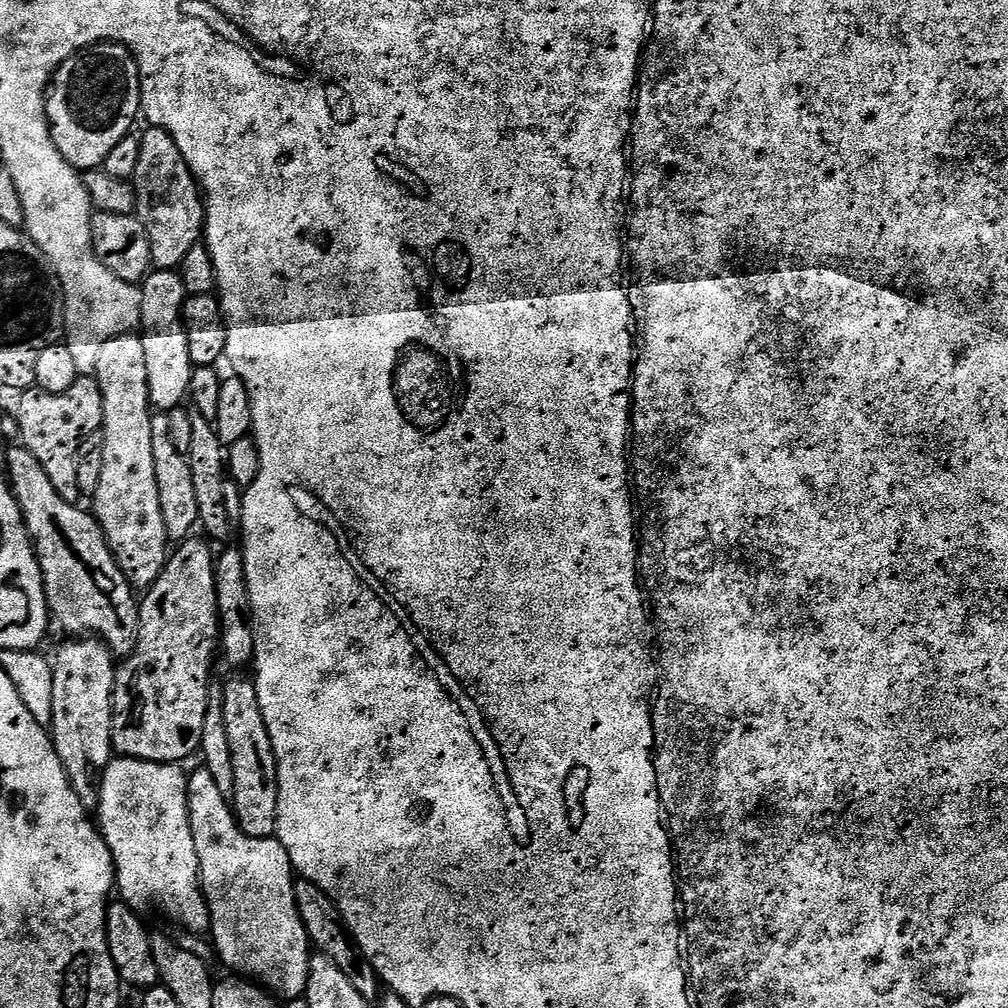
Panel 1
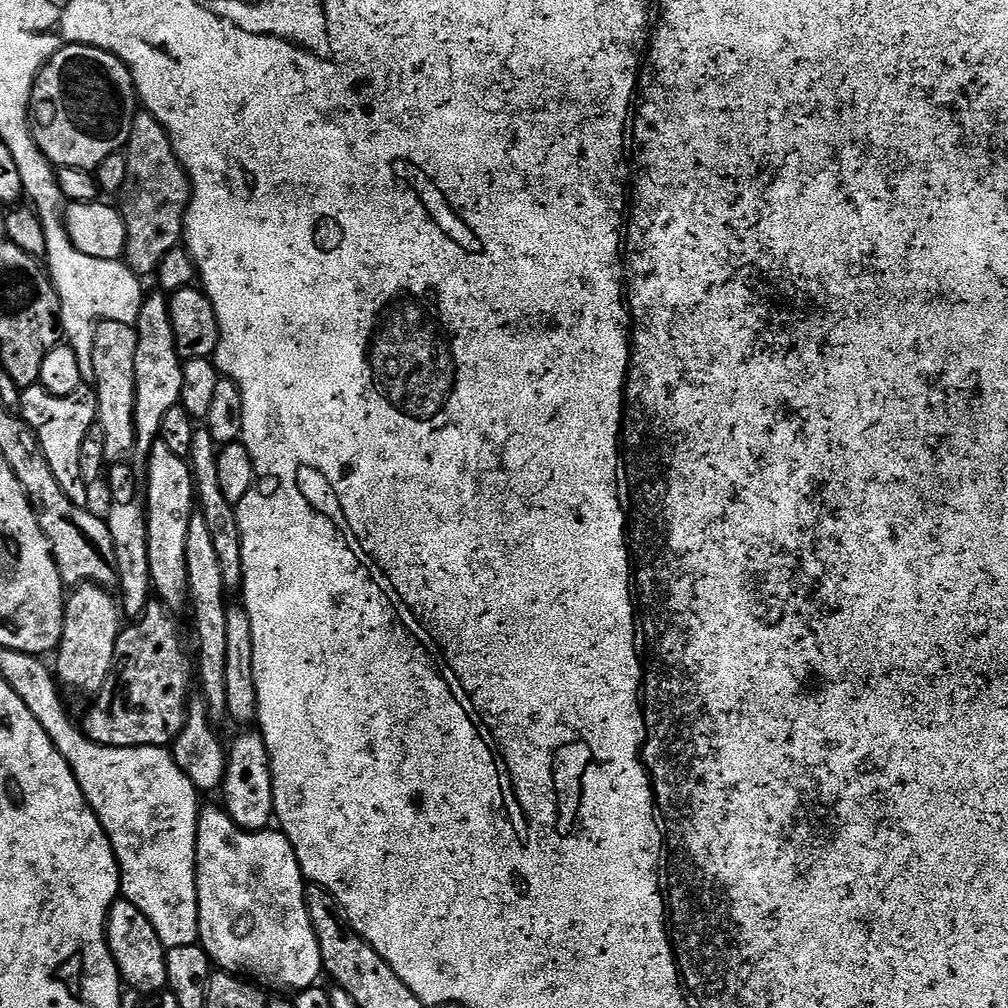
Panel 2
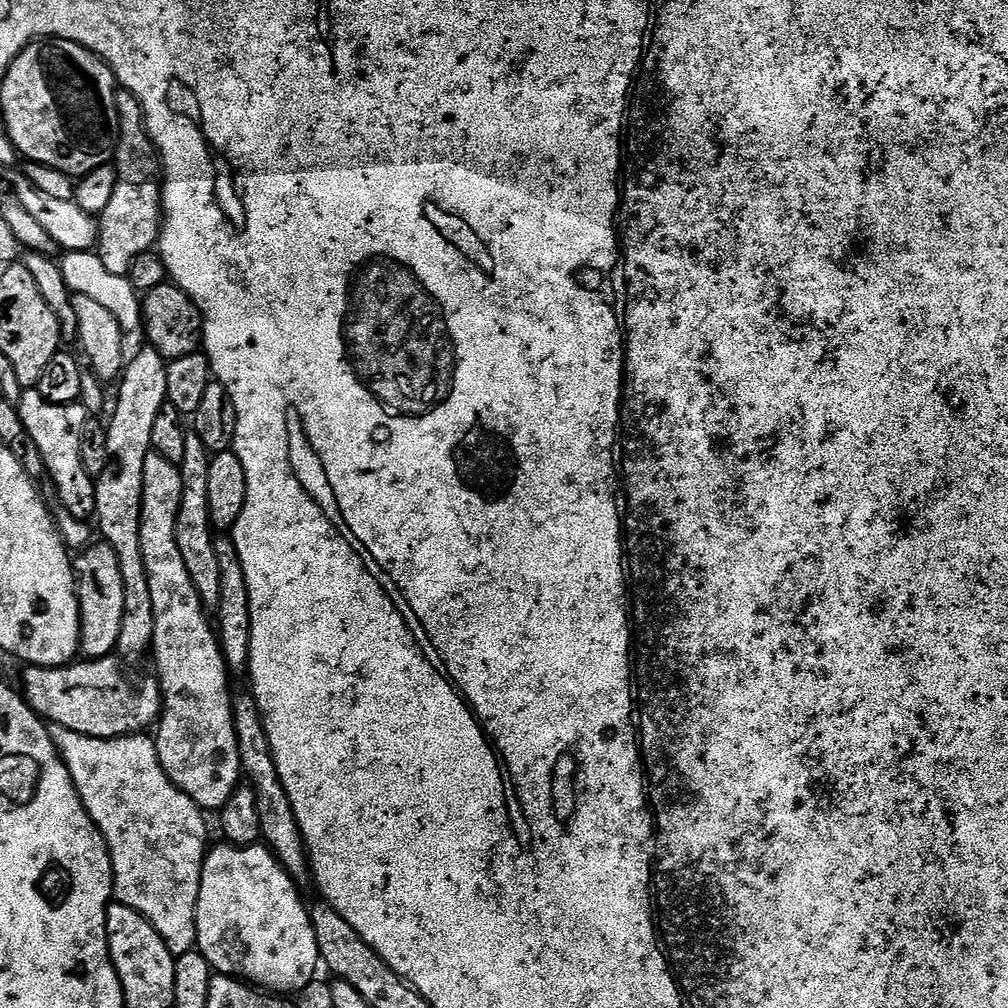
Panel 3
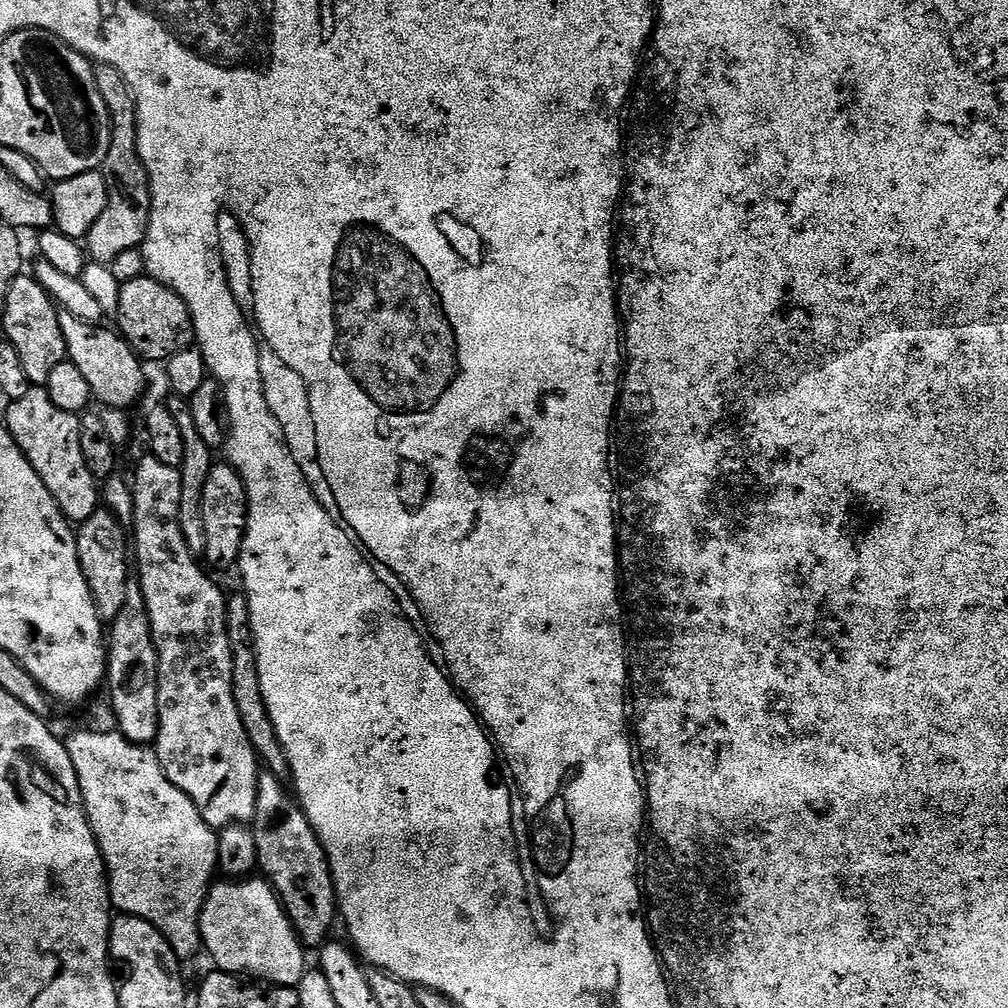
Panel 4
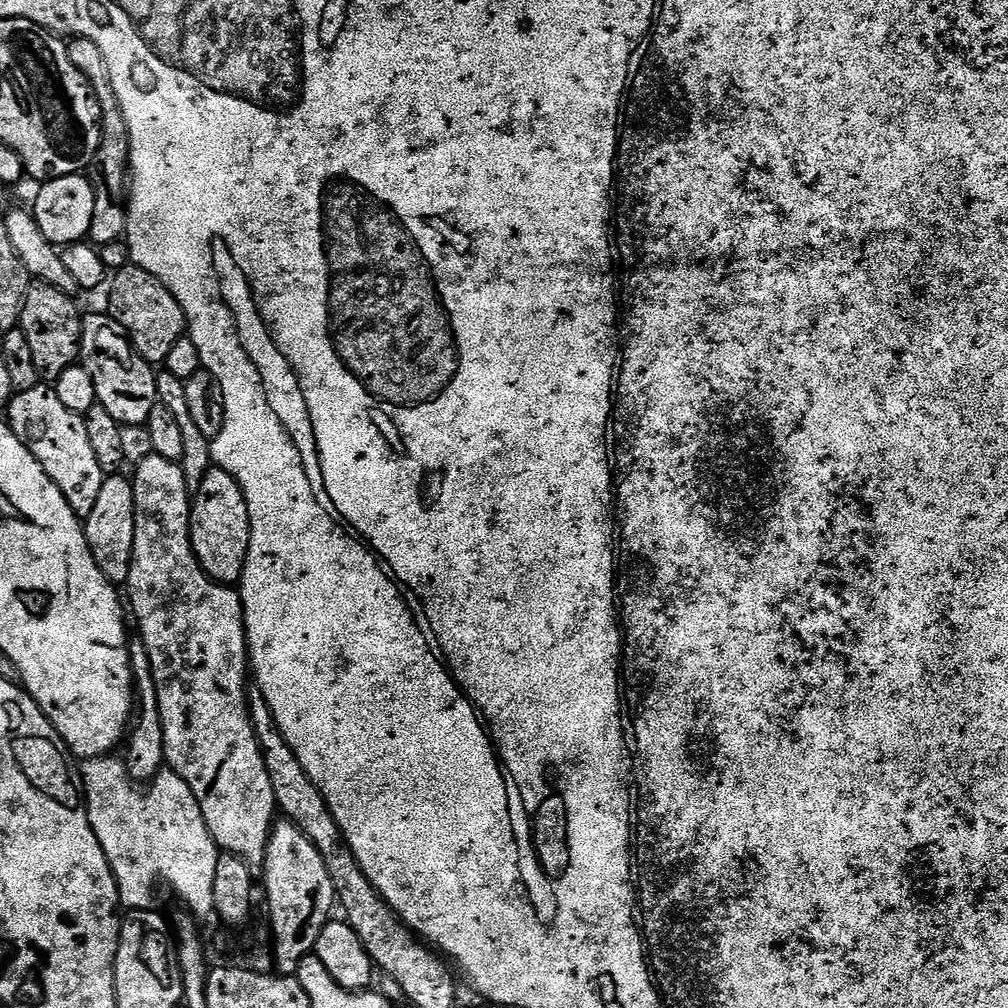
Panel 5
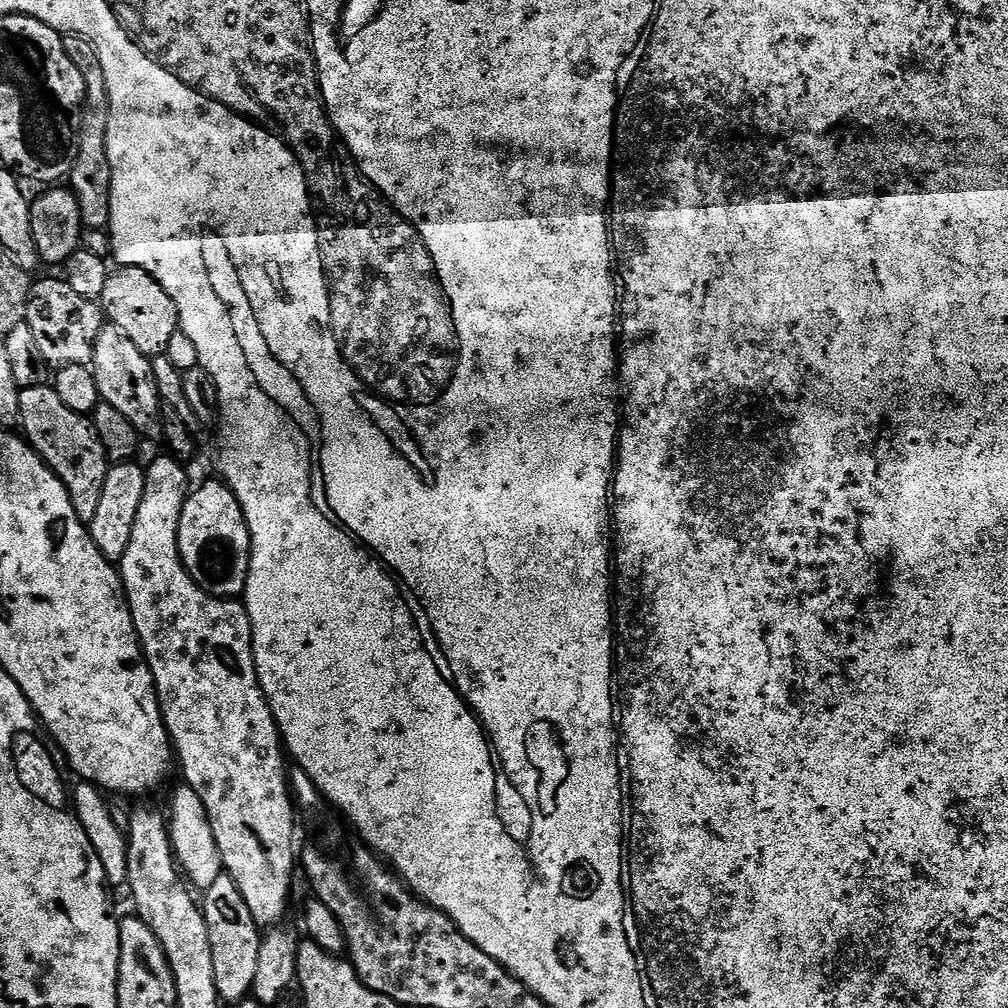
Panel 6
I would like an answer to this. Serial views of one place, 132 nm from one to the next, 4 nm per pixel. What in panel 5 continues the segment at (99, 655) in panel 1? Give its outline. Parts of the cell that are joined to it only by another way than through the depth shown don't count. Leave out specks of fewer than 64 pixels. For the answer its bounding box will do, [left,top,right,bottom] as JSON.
[83,474,135,586]

